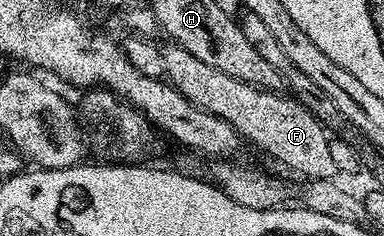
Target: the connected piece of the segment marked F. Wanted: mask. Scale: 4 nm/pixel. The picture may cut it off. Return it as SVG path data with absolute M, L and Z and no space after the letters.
M166 46L164 53L167 82L176 91L183 93L183 97L187 97L191 105L227 121L227 125L236 129L242 140L249 142L250 139L263 154L270 155L287 170L305 175L306 180L333 179L338 174L335 161L331 161L331 135L330 132L325 132L328 131L326 124L312 115L298 99L284 99L284 94L265 91L247 81L227 77L227 73L199 61L199 57L193 57L182 47Z

